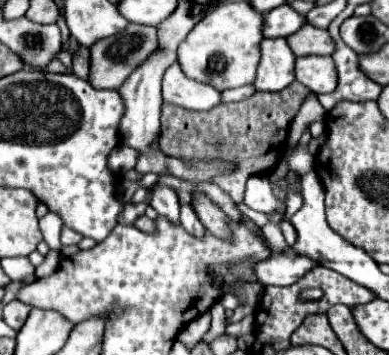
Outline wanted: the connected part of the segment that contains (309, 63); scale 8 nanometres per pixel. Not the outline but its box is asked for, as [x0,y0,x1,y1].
[296,56,338,94]

